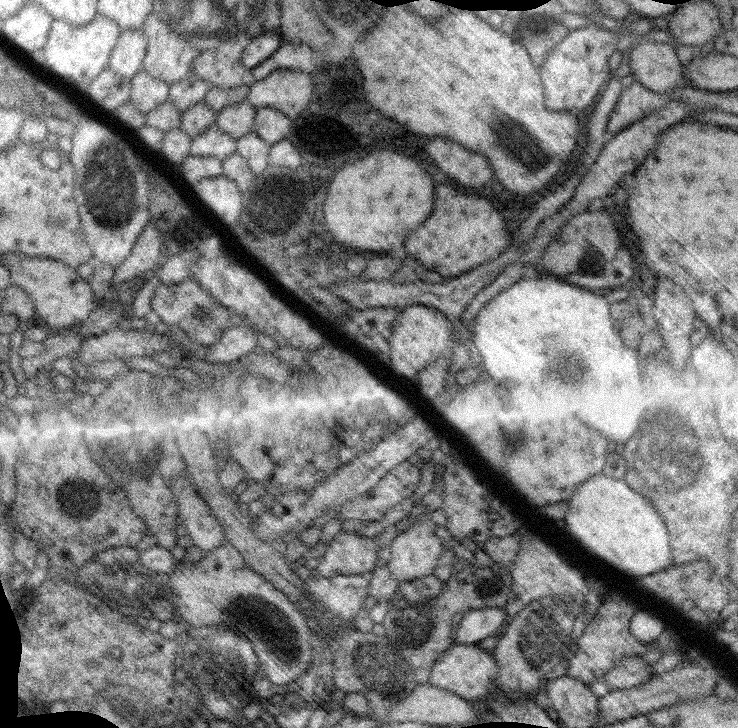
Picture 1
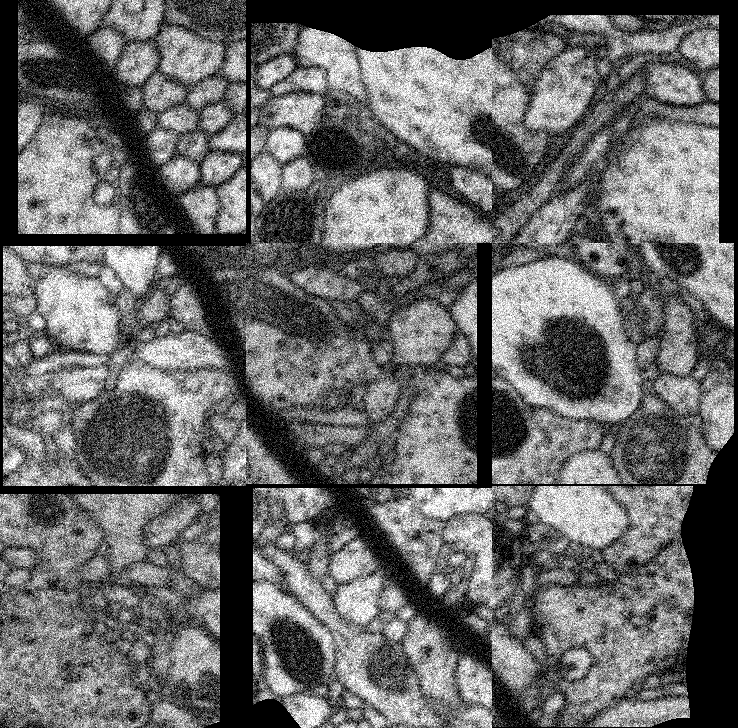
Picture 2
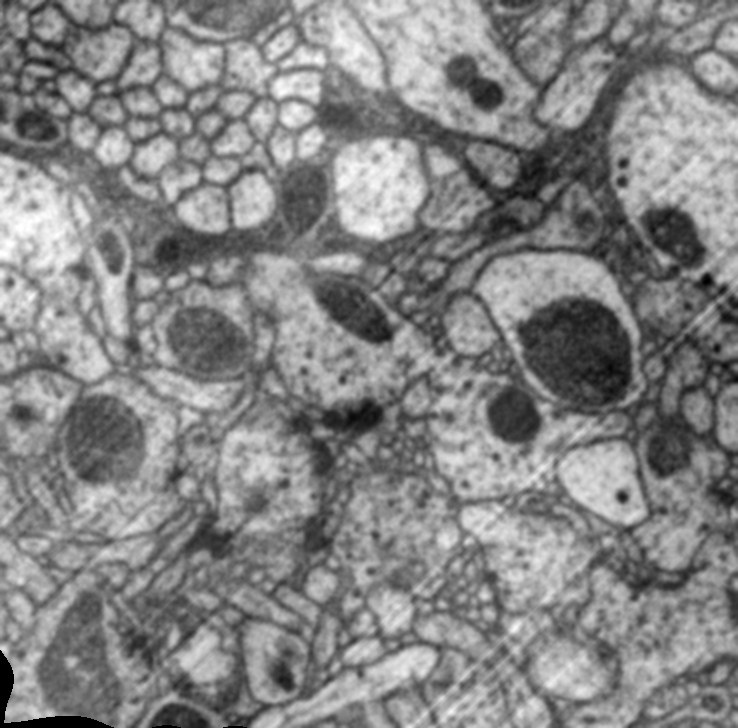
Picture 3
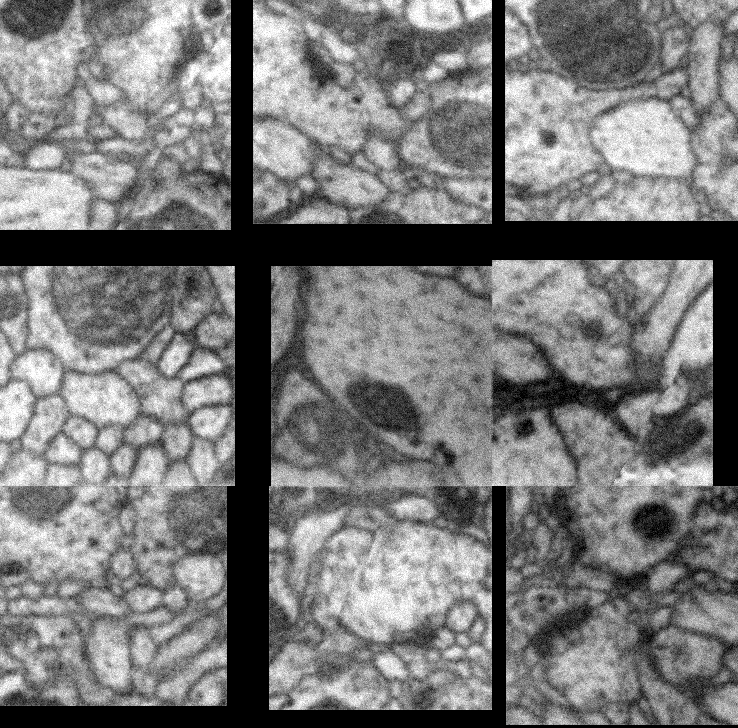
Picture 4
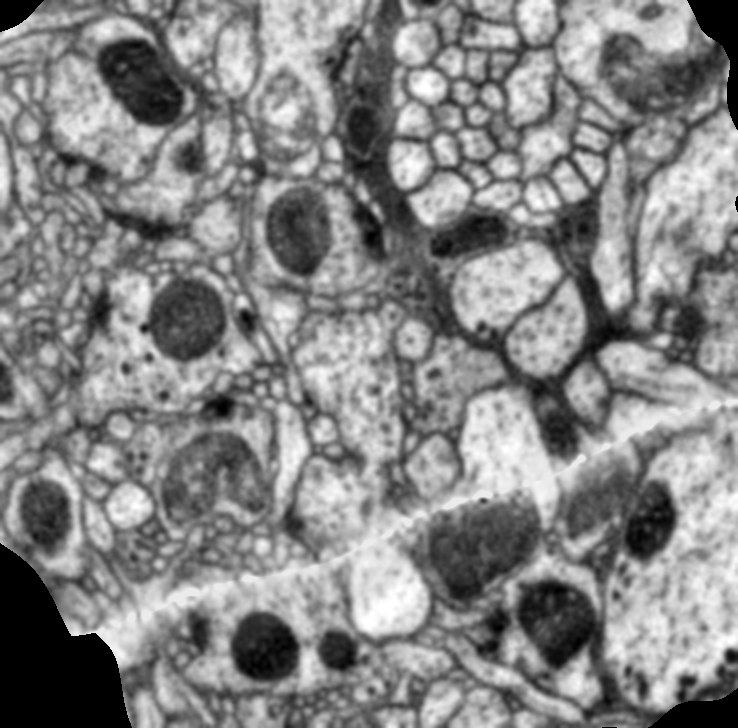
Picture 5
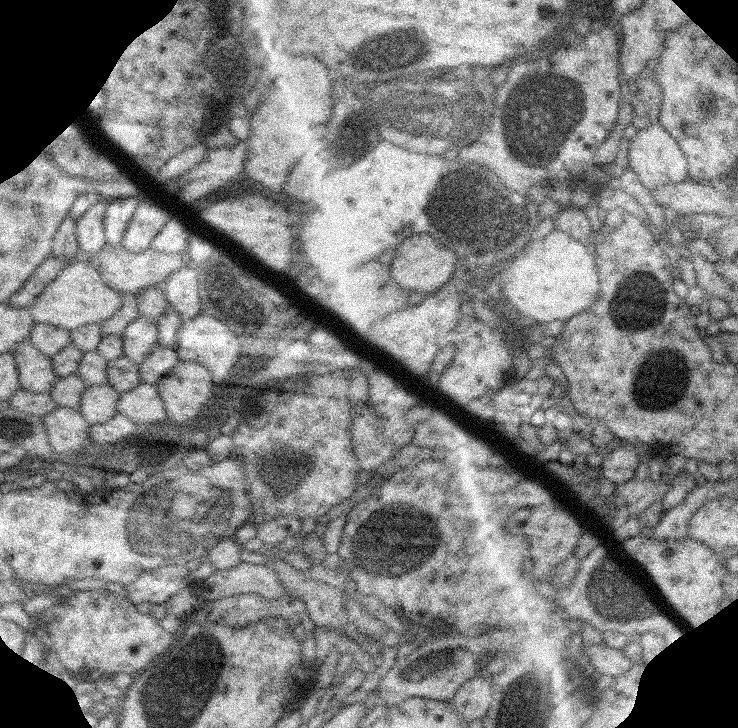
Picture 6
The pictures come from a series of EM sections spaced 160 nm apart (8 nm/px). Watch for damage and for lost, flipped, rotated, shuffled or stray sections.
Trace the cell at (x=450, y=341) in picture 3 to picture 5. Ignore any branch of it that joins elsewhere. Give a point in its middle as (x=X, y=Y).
(x=433, y=466)

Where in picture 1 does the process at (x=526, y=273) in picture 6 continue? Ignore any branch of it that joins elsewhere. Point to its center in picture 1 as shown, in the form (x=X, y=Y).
(x=615, y=524)

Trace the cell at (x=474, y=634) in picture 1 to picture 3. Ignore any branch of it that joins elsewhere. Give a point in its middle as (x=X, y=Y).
(x=409, y=667)

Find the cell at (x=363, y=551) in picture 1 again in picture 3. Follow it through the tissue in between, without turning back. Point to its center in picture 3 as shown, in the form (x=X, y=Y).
(x=319, y=586)

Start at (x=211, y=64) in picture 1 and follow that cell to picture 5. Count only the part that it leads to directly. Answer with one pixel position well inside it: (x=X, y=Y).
(x=543, y=146)

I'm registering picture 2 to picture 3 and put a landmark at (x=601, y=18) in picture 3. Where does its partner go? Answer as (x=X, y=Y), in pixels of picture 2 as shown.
(x=577, y=36)

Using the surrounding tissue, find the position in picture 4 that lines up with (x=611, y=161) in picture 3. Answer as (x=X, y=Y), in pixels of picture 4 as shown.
(x=330, y=363)

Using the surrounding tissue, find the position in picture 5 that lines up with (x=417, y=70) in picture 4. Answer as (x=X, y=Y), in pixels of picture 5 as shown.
(x=353, y=154)

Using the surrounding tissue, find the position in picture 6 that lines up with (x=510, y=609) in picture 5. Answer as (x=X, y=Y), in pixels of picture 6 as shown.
(x=545, y=155)

